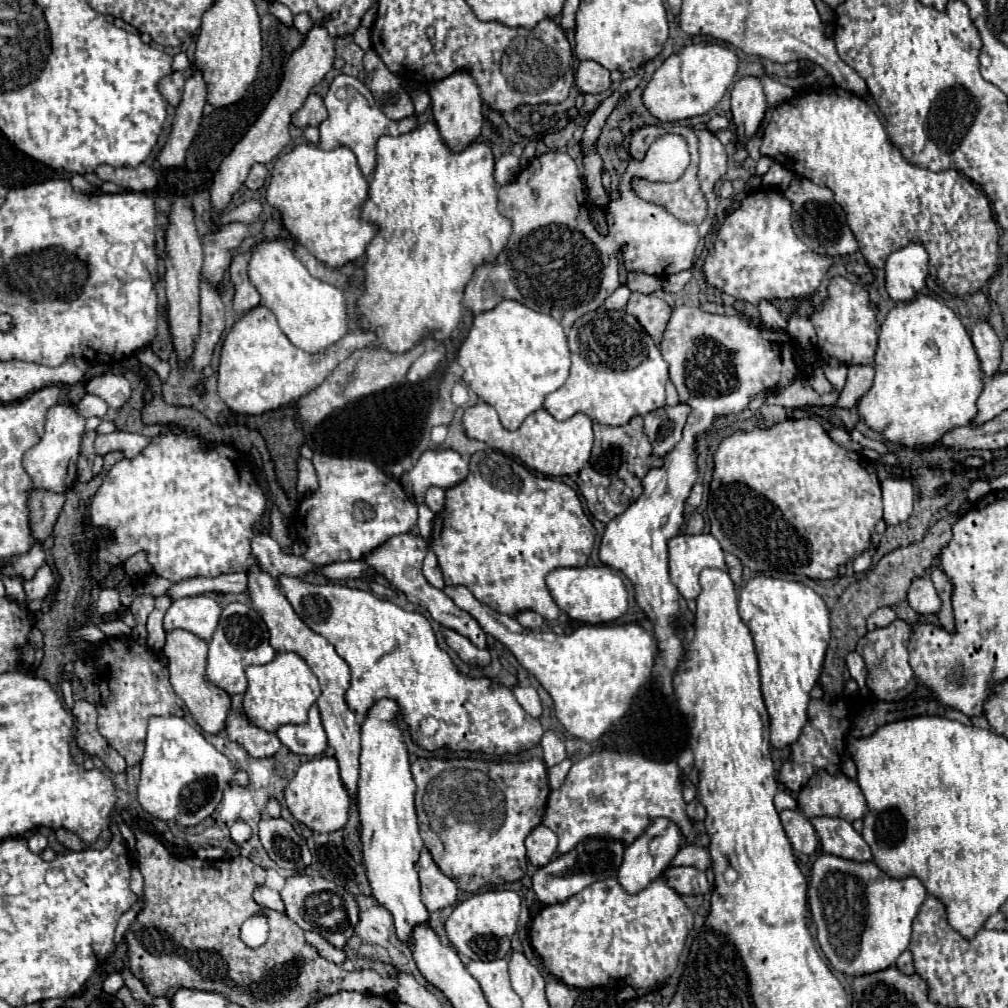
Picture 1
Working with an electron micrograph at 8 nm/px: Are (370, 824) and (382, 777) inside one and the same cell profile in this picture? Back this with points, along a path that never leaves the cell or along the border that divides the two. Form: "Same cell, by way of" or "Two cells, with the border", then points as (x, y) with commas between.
Same cell, by way of (376, 801)

